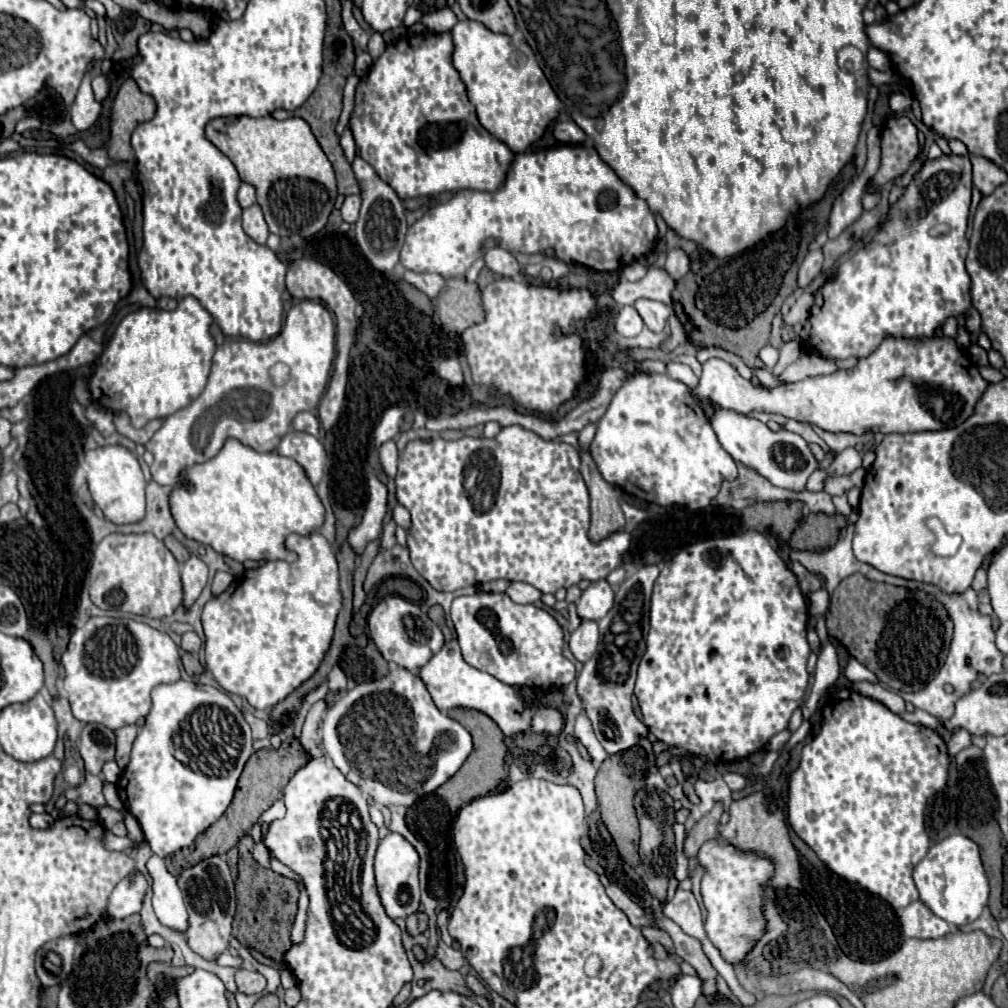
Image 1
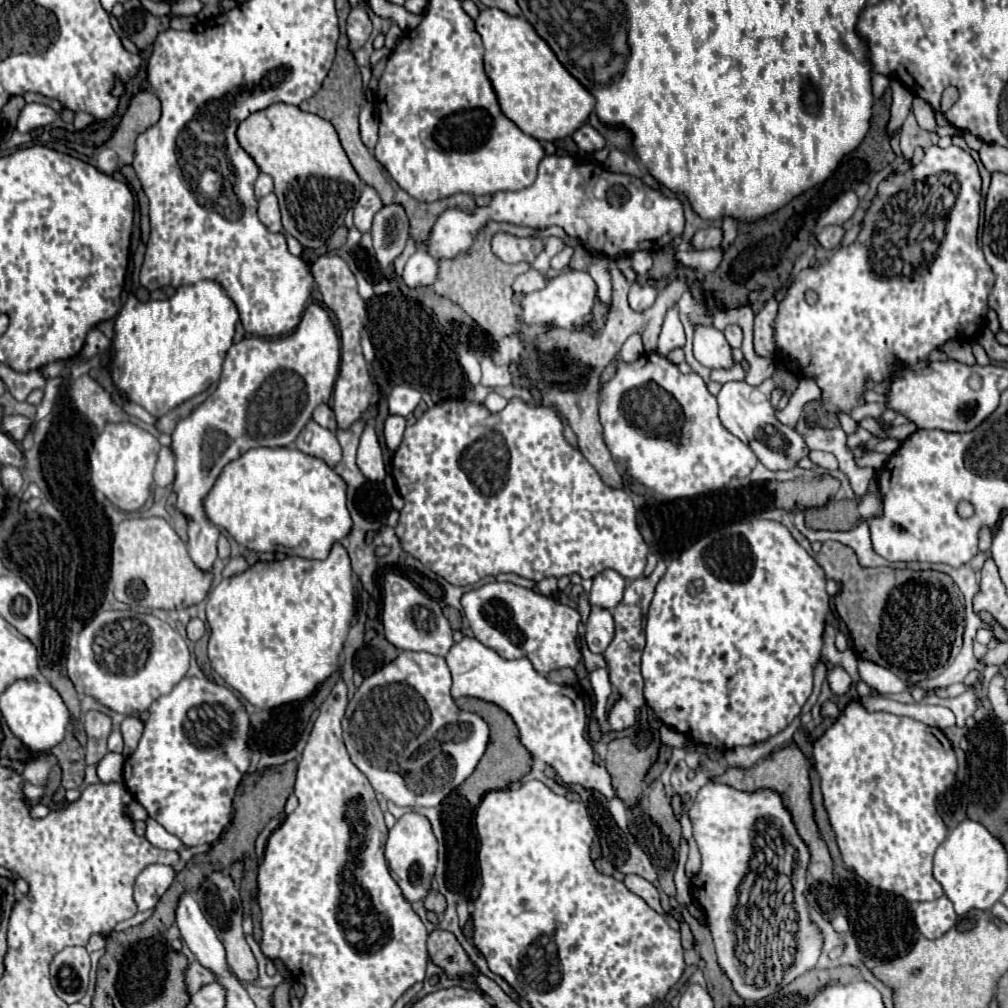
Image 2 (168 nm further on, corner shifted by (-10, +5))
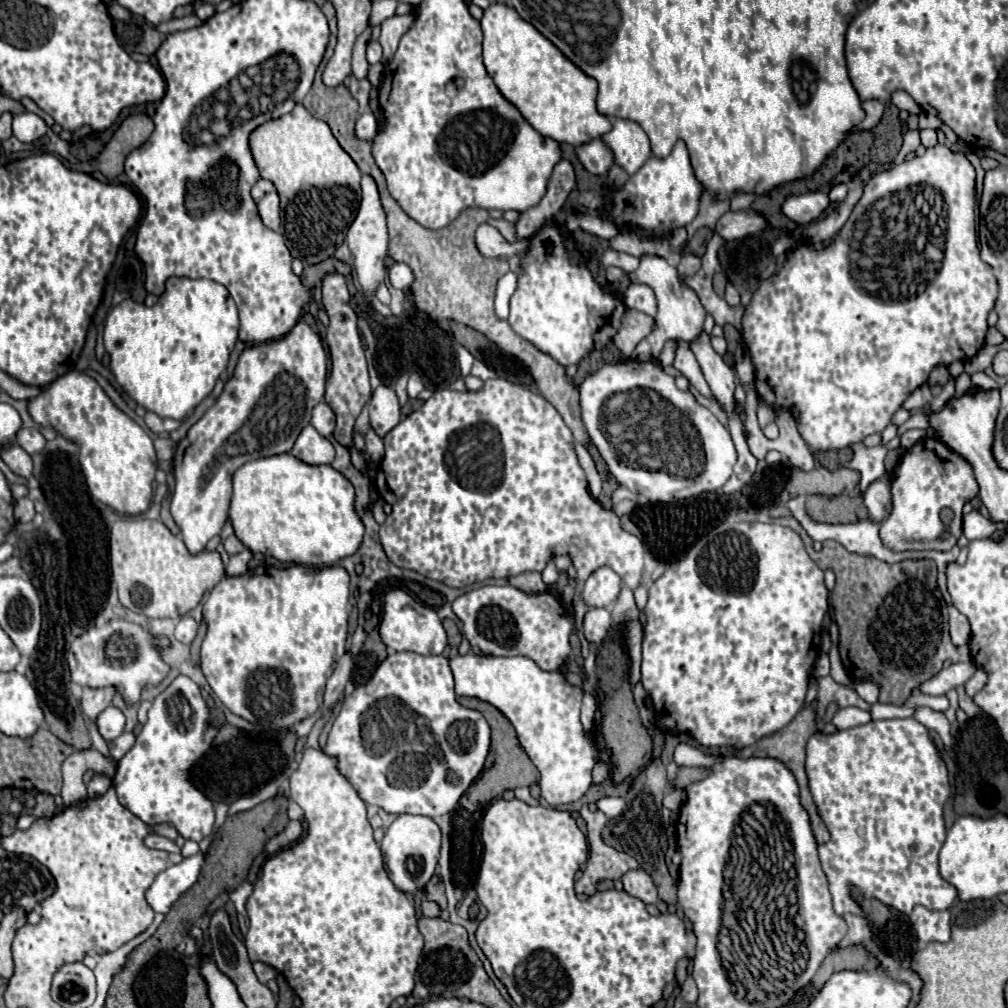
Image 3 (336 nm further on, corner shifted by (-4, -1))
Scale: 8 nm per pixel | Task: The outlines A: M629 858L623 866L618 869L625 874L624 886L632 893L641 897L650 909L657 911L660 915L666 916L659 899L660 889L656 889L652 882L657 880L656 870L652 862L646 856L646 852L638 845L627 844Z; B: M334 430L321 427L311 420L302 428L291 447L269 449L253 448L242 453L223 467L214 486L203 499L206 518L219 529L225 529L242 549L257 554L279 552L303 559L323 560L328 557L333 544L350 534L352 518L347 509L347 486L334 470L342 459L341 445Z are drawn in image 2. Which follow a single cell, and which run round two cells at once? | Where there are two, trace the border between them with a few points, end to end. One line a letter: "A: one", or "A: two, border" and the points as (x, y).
A: two, border (625, 874), (639, 874), (651, 882)
B: two, border (293, 445), (307, 454), (321, 458), (333, 469)

